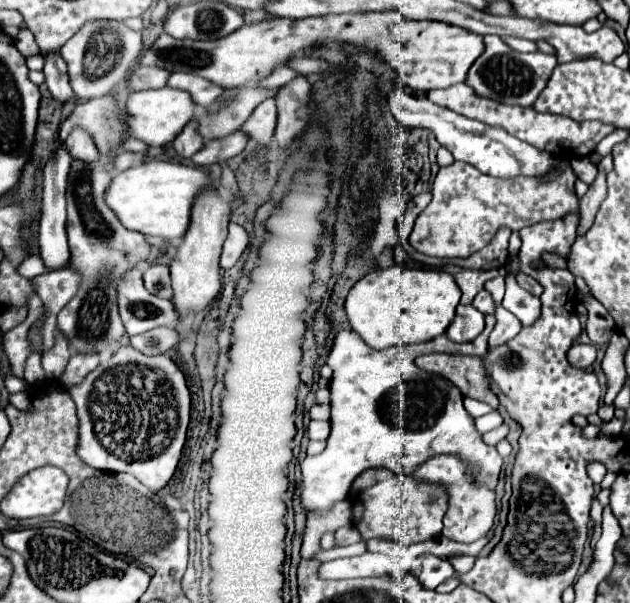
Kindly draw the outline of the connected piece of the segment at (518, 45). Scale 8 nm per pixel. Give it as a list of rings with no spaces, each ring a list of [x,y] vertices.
[[[506,37],[504,43],[508,47],[512,47],[514,51],[522,51],[522,53],[532,53],[536,51],[536,45],[532,41],[524,41],[524,39],[514,39],[514,37]]]

